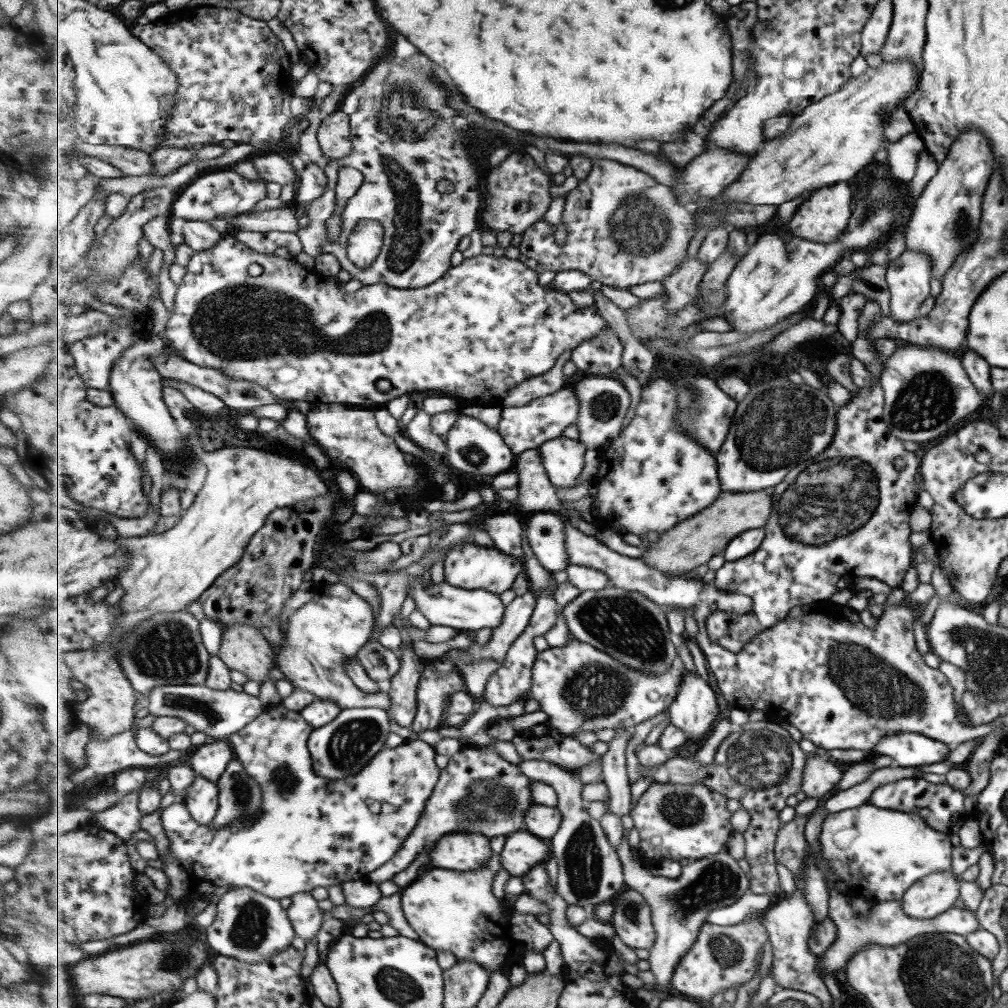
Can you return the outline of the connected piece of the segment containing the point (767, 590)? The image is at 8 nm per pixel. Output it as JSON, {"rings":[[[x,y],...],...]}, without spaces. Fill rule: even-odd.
{"rings":[[[867,299],[864,308],[862,309],[859,318],[859,335],[854,342],[851,342],[851,353],[861,360],[866,367],[866,370],[871,374],[871,387],[864,387],[858,390],[857,395],[852,397],[850,402],[845,406],[840,407],[838,412],[838,428],[835,432],[834,442],[822,452],[820,456],[817,456],[816,460],[807,463],[802,467],[795,468],[793,472],[787,477],[784,483],[776,485],[773,490],[775,497],[775,509],[774,515],[767,524],[767,538],[763,542],[763,546],[755,552],[754,555],[750,555],[746,559],[737,560],[736,562],[727,562],[724,568],[717,571],[716,583],[720,588],[728,591],[742,592],[748,596],[751,596],[755,600],[755,609],[752,614],[734,614],[733,612],[722,612],[721,610],[715,612],[708,619],[708,628],[712,635],[713,641],[723,644],[727,649],[733,650],[735,653],[741,653],[744,647],[755,638],[756,635],[760,635],[772,627],[780,624],[783,620],[786,620],[791,613],[795,610],[795,607],[806,606],[816,601],[830,599],[832,595],[835,595],[841,590],[849,588],[850,584],[854,582],[854,578],[860,578],[860,576],[868,576],[868,578],[877,578],[882,582],[892,586],[893,588],[902,588],[902,581],[906,571],[914,566],[913,554],[915,552],[914,546],[910,543],[910,512],[917,503],[917,492],[920,489],[919,485],[919,466],[921,460],[918,459],[915,453],[906,450],[903,440],[896,438],[887,427],[887,424],[883,419],[883,404],[885,401],[884,391],[881,387],[881,374],[884,370],[884,362],[878,357],[878,352],[874,348],[874,340],[868,340],[864,336],[864,331],[868,329],[868,324],[871,324],[875,318],[879,318],[883,312],[878,301]],[[896,458],[902,458],[906,461],[906,466],[903,472],[896,471],[894,468],[894,461]]]}

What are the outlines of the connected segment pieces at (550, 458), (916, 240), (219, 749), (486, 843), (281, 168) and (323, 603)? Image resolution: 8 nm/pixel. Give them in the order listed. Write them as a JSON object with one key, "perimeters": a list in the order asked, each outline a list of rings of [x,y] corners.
{"perimeters":[[[[560,437],[549,440],[540,449],[552,483],[557,488],[576,488],[586,468],[586,452],[590,447],[580,439]]],[[[977,128],[965,130],[952,143],[948,154],[939,164],[937,173],[928,181],[924,191],[910,207],[912,215],[906,224],[906,249],[926,252],[932,259],[932,278],[942,280],[944,273],[954,265],[956,257],[978,237],[982,197],[995,170],[989,140]]],[[[215,740],[198,748],[192,768],[202,776],[219,782],[235,759],[235,750],[228,740]]],[[[471,832],[446,835],[431,852],[430,864],[435,868],[466,871],[482,870],[495,855],[489,836]]],[[[264,153],[256,157],[252,157],[252,161],[256,163],[258,170],[269,184],[278,183],[288,186],[288,184],[299,187],[301,182],[301,173],[294,168],[294,164],[290,158],[284,158],[277,153]]],[[[341,581],[333,585],[320,585],[315,591],[313,599],[304,607],[290,614],[290,626],[287,639],[278,650],[277,661],[285,679],[295,688],[302,688],[306,692],[312,692],[318,699],[334,700],[342,706],[342,710],[356,708],[382,708],[388,711],[392,709],[392,695],[367,694],[355,684],[347,670],[347,664],[352,659],[358,659],[359,652],[372,641],[372,630],[376,626],[376,609],[363,596]]]]}

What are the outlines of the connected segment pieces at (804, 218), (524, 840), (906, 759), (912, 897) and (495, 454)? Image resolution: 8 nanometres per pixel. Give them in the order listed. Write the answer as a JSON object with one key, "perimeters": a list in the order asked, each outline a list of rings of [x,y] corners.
{"perimeters":[[[[843,181],[830,187],[816,189],[815,192],[812,192],[812,197],[802,204],[800,211],[792,216],[794,220],[790,222],[790,230],[798,237],[816,243],[835,243],[836,240],[842,239],[842,235],[847,231],[848,224],[851,221],[850,200],[852,200],[852,192],[850,192],[848,182]]],[[[525,830],[509,836],[501,857],[513,876],[524,877],[535,866],[546,863],[551,855],[552,844],[549,840]]],[[[898,732],[892,736],[884,736],[880,740],[880,744],[873,751],[873,755],[889,756],[894,760],[897,766],[920,766],[922,764],[932,764],[933,762],[948,762],[947,755],[952,747],[944,744],[944,742],[928,739],[918,732]]],[[[952,870],[934,872],[912,884],[903,894],[903,911],[910,918],[928,919],[955,906],[959,898],[960,878]]],[[[463,413],[456,426],[447,435],[449,453],[445,461],[457,468],[458,471],[478,476],[493,476],[506,473],[515,469],[518,456],[512,450],[511,445],[503,438],[503,433],[494,430],[490,424],[486,424],[481,418]]]]}

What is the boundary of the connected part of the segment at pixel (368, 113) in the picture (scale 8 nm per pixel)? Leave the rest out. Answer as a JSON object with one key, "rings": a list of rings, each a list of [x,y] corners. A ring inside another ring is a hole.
{"rings":[[[392,51],[389,55],[386,55],[375,67],[368,72],[367,75],[364,75],[362,78],[362,83],[366,89],[365,93],[360,98],[359,108],[355,113],[351,114],[351,125],[353,128],[353,136],[355,141],[355,150],[352,151],[350,156],[347,156],[343,159],[333,159],[331,163],[325,167],[327,170],[328,176],[330,177],[330,184],[326,189],[326,193],[322,198],[318,198],[315,202],[311,203],[309,215],[308,217],[311,220],[309,227],[301,229],[297,235],[301,238],[301,242],[305,247],[305,252],[312,257],[319,257],[321,254],[325,252],[330,252],[340,258],[340,262],[342,262],[342,268],[348,271],[354,280],[361,281],[364,285],[372,285],[372,284],[380,284],[380,283],[388,283],[390,286],[396,288],[403,289],[419,289],[430,286],[431,284],[438,283],[440,280],[444,279],[448,272],[451,272],[452,268],[452,258],[454,258],[454,252],[458,250],[458,246],[460,246],[460,242],[466,238],[466,236],[470,237],[470,234],[474,232],[474,230],[478,229],[478,226],[481,225],[481,215],[484,210],[485,200],[484,200],[484,180],[485,173],[487,171],[485,169],[488,168],[487,163],[485,163],[485,159],[477,157],[473,146],[475,146],[475,140],[473,136],[464,131],[464,129],[476,129],[472,126],[468,126],[464,123],[464,116],[457,108],[454,108],[451,105],[451,90],[436,76],[433,75],[433,69],[438,71],[440,66],[438,64],[434,64],[434,62],[430,62],[428,60],[428,56],[424,58],[426,54],[419,52],[413,54],[409,57],[400,59],[396,56],[396,52]],[[344,167],[356,167],[358,170],[361,170],[365,174],[365,181],[360,188],[360,191],[354,198],[348,202],[344,212],[342,212],[342,232],[340,233],[340,238],[338,238],[335,242],[330,242],[330,238],[328,238],[328,228],[326,228],[326,222],[334,216],[334,212],[336,212],[336,208],[338,208],[338,200],[337,200],[337,191],[340,180],[340,171],[341,168]],[[448,179],[450,180],[454,186],[455,190],[452,194],[442,194],[440,190],[438,190],[438,184],[440,184],[440,180]],[[365,219],[376,219],[384,226],[386,229],[386,238],[385,238],[385,246],[383,248],[382,254],[380,254],[380,258],[378,258],[376,264],[374,266],[370,266],[368,270],[362,270],[362,268],[358,268],[352,260],[350,260],[349,256],[349,247],[350,247],[350,238],[354,233],[354,230],[360,225],[361,221]]]}

